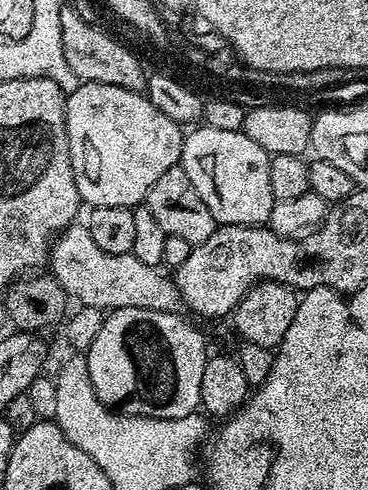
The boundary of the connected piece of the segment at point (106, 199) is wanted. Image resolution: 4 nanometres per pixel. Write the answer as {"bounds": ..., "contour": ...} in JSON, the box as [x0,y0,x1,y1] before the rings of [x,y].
{"bounds":[65,82,185,208],"contour":[[[79,82],[67,94],[67,107],[65,108],[65,132],[67,133],[67,144],[69,146],[69,160],[73,170],[73,180],[77,186],[77,192],[80,199],[84,203],[88,202],[88,207],[96,206],[126,206],[134,208],[146,199],[149,188],[153,188],[154,182],[165,172],[169,172],[169,168],[180,165],[183,157],[183,139],[185,130],[182,125],[173,120],[169,120],[169,116],[165,116],[165,112],[161,112],[155,105],[147,99],[146,93],[138,90],[126,90],[125,88],[117,88],[113,84],[101,84],[100,82]]]}

